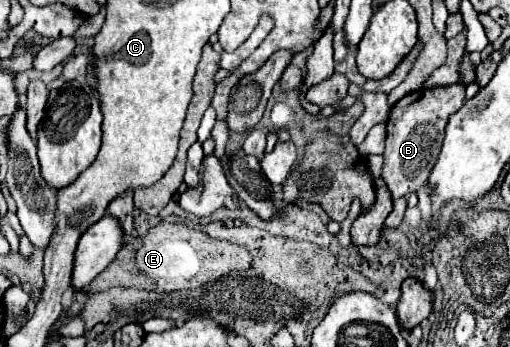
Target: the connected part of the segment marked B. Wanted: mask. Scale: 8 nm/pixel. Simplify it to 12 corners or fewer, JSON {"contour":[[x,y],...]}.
{"contour":[[465,87],[391,107],[383,179],[393,199],[427,183]]}

